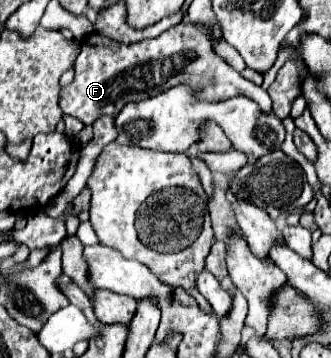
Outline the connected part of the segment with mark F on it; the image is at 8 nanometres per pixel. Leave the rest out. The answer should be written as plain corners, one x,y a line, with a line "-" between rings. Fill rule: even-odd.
186,22
170,26
154,40
142,40
136,44
122,44
94,32
84,38
74,70
76,76
72,84
62,88
58,104
64,114
78,118
86,126
94,124
102,116
116,116
128,102
142,102
174,88
176,84
188,84
196,88
198,96
206,100
248,96
256,100
264,112
272,112
268,92
254,82
244,80
212,50
204,30
-
130,66
136,66
136,72
132,72

